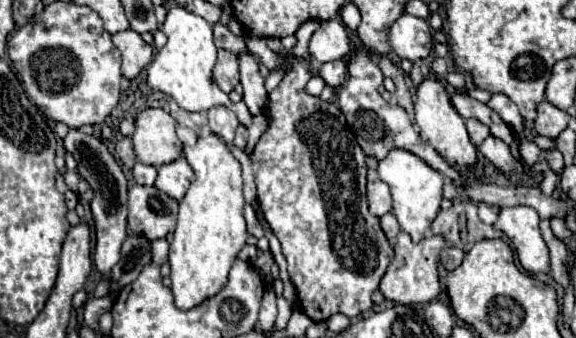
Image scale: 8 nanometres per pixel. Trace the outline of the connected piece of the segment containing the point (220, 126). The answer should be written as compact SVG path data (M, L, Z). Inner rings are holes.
M227 107L209 109L209 129L215 135L221 135L227 143L233 141L233 135L235 135L237 127L239 127L237 115L231 109L227 109Z

